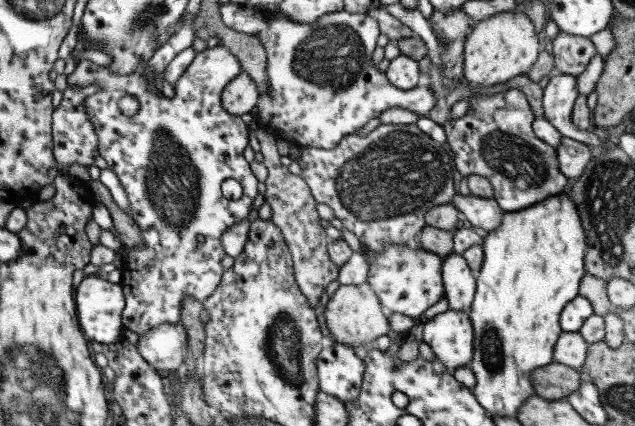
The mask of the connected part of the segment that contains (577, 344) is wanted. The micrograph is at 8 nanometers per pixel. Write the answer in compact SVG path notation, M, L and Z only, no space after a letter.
M561 332L554 344L552 360L564 366L580 370L583 365L588 345L578 332Z

